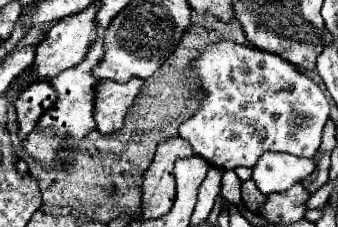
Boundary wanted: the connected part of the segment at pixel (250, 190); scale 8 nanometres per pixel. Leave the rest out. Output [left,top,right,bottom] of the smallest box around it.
[242,180,264,210]

